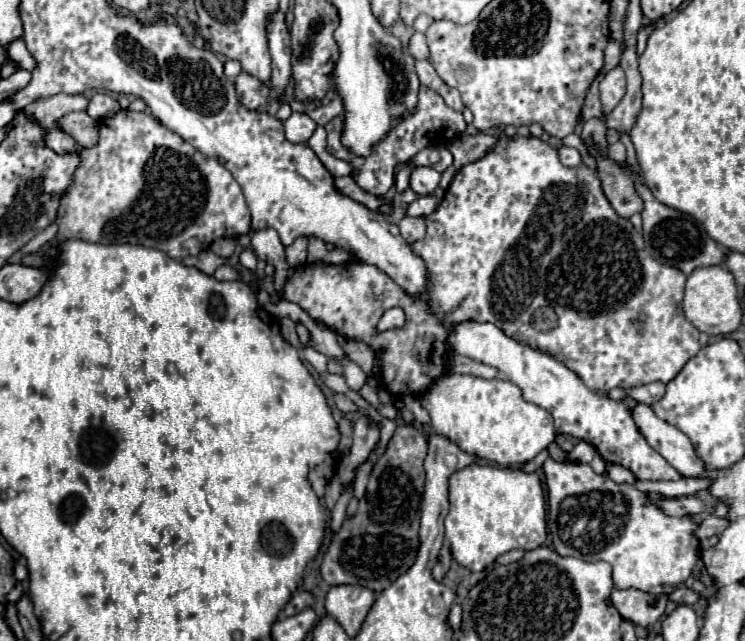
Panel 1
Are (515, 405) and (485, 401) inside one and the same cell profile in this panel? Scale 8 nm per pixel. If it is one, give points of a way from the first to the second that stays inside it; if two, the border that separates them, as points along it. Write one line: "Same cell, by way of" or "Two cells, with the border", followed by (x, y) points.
Same cell, by way of (493, 411)

